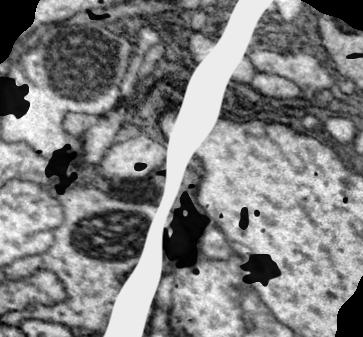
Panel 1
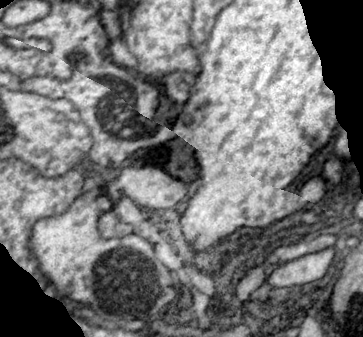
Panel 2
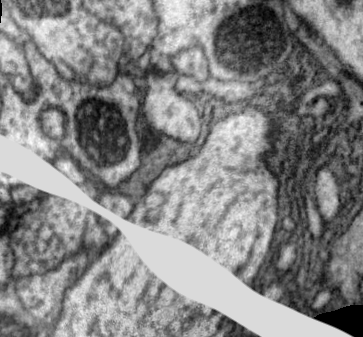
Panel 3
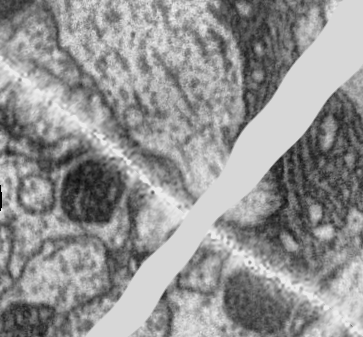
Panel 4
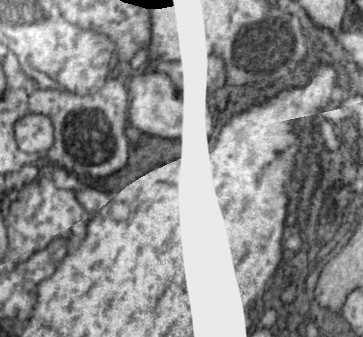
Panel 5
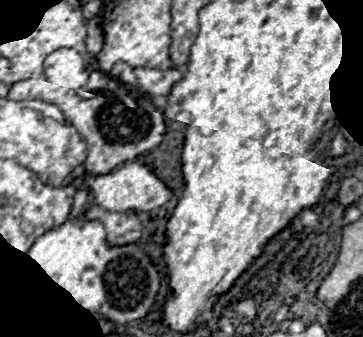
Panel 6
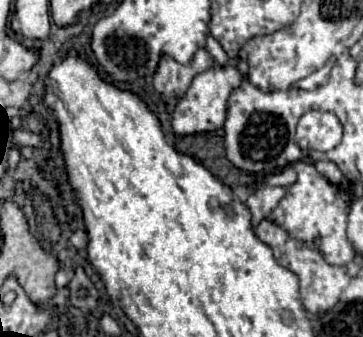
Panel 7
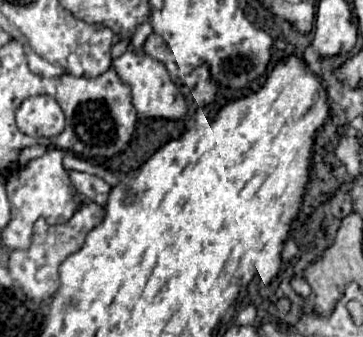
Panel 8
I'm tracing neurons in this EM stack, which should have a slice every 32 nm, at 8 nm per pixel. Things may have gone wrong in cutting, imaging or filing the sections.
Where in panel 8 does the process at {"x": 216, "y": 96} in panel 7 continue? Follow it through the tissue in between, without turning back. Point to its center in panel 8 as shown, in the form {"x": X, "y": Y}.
{"x": 154, "y": 94}

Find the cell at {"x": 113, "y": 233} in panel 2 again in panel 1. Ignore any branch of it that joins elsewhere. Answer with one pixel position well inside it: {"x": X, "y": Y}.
{"x": 75, "y": 124}

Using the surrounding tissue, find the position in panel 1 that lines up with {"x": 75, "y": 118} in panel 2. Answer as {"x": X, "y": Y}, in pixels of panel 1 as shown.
{"x": 47, "y": 232}

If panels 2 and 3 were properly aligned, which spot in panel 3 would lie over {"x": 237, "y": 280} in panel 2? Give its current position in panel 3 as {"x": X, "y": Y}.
{"x": 303, "y": 137}

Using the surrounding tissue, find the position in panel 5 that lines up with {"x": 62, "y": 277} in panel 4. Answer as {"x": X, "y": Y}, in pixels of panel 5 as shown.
{"x": 60, "y": 54}

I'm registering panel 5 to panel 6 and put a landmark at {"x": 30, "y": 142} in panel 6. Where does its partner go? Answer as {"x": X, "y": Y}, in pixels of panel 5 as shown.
{"x": 59, "y": 46}

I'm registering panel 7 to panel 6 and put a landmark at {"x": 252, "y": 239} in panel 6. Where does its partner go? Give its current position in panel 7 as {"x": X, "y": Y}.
{"x": 93, "y": 181}

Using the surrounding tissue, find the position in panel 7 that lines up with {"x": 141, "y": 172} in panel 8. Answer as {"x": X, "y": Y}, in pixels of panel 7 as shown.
{"x": 217, "y": 184}

